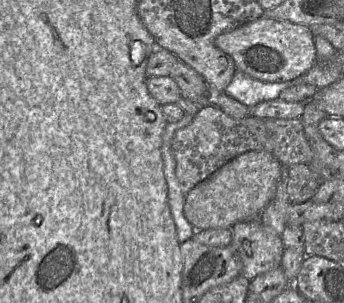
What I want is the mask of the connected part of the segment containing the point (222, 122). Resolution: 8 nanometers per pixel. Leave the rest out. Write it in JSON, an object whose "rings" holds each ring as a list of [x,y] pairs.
{"rings":[[[205,106],[194,115],[187,126],[179,129],[173,138],[176,176],[182,192],[187,195],[231,159],[251,150],[271,153],[284,168],[309,163],[313,157],[301,119],[260,118],[253,115],[237,119],[219,108]]]}

